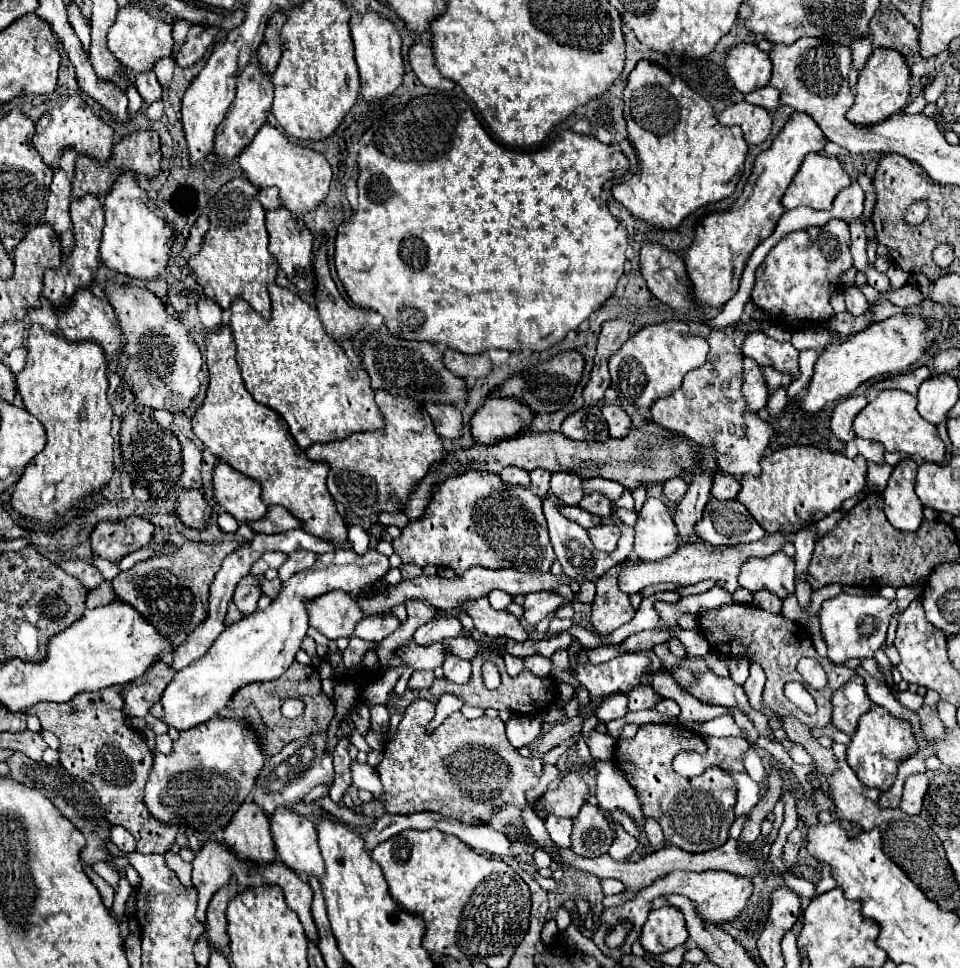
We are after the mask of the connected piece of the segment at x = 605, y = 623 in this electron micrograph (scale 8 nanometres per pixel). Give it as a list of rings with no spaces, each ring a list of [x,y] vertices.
[[[624,562],[606,570],[596,580],[596,596],[592,602],[592,628],[596,634],[606,636],[624,622],[630,622],[636,614],[630,596],[618,588],[618,572]]]

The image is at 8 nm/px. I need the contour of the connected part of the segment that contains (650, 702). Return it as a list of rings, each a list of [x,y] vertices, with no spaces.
[[[634,686],[630,692],[628,692],[628,698],[630,698],[630,702],[628,702],[628,712],[636,712],[636,710],[648,710],[648,708],[652,708],[658,700],[660,700],[660,696],[654,692],[654,688],[650,688],[650,686]]]

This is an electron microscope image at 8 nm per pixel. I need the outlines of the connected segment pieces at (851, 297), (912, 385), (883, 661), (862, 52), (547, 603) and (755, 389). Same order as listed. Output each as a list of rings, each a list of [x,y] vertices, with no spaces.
[[[848,286],[848,288],[844,290],[844,302],[846,302],[846,310],[848,310],[852,316],[862,316],[862,314],[868,312],[868,308],[870,308],[866,296],[864,296],[856,286]]]
[[[920,366],[912,372],[906,372],[906,374],[896,374],[896,376],[890,376],[890,378],[884,378],[884,380],[878,380],[872,384],[872,390],[874,392],[880,392],[880,390],[890,390],[890,388],[898,388],[898,390],[904,390],[908,394],[916,394],[920,384],[930,378],[930,368],[926,366]]]
[[[880,648],[880,650],[874,654],[874,660],[878,662],[878,670],[880,670],[880,674],[882,674],[882,676],[892,674],[892,664],[890,664],[888,656],[884,654],[884,648]]]
[[[870,36],[852,38],[850,46],[852,46],[852,56],[854,56],[854,62],[852,62],[852,66],[854,66],[856,70],[860,70],[860,68],[864,66],[866,58],[868,58],[868,56],[872,54],[872,50],[874,50],[874,46],[872,46],[872,40],[870,40]]]
[[[544,590],[530,592],[524,596],[524,602],[522,602],[524,620],[534,626],[542,618],[546,618],[552,610],[556,610],[556,606],[560,606],[562,602],[564,602],[564,598],[560,598],[554,592],[544,592]]]
[[[744,358],[744,388],[742,394],[750,404],[750,410],[762,410],[768,402],[768,388],[760,366],[752,358]]]

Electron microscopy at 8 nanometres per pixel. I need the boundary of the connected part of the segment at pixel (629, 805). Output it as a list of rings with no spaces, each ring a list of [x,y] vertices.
[[[602,760],[596,762],[596,798],[598,798],[598,806],[606,812],[614,812],[614,810],[622,810],[628,812],[628,816],[644,826],[646,818],[640,814],[640,800],[636,798],[634,788],[626,782],[626,778],[622,776],[622,772],[618,772],[614,768],[614,764],[610,760]]]

